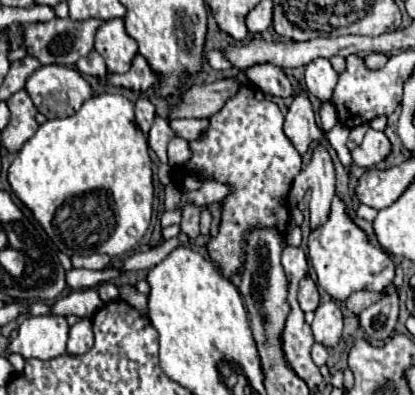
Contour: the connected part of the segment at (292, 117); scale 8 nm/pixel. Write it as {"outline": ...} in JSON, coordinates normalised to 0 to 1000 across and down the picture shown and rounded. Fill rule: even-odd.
{"outline":[[[730,230],[720,241],[711,241],[711,251],[687,291],[682,337],[706,362],[706,372],[720,382],[725,397],[740,387],[749,357],[778,352],[778,332],[764,322],[754,271]]]}

